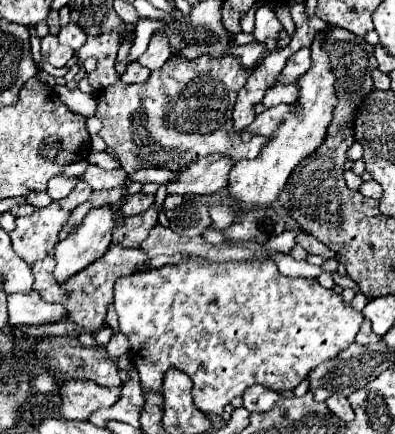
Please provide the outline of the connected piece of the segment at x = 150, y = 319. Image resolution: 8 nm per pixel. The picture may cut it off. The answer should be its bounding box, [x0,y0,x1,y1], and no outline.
[114,255,364,415]

